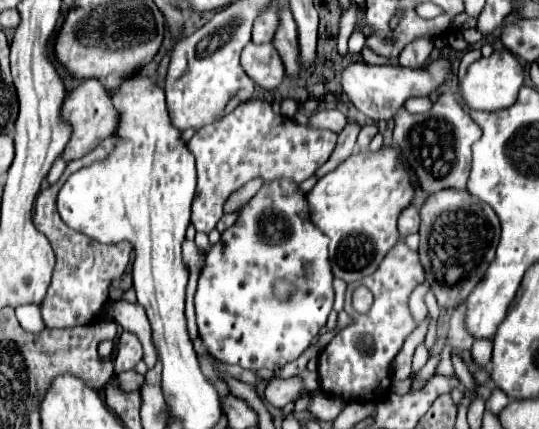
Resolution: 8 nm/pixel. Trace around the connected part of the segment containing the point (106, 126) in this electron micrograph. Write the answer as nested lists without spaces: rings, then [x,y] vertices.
[[[86,79],[82,81],[76,89],[72,89],[66,97],[64,97],[64,109],[62,109],[62,119],[70,123],[72,127],[72,135],[68,145],[64,147],[64,151],[60,153],[60,157],[64,161],[74,161],[84,157],[86,153],[90,153],[102,139],[110,137],[116,129],[116,109],[112,109],[110,103],[110,91],[104,89],[100,85],[100,81],[96,79]]]

